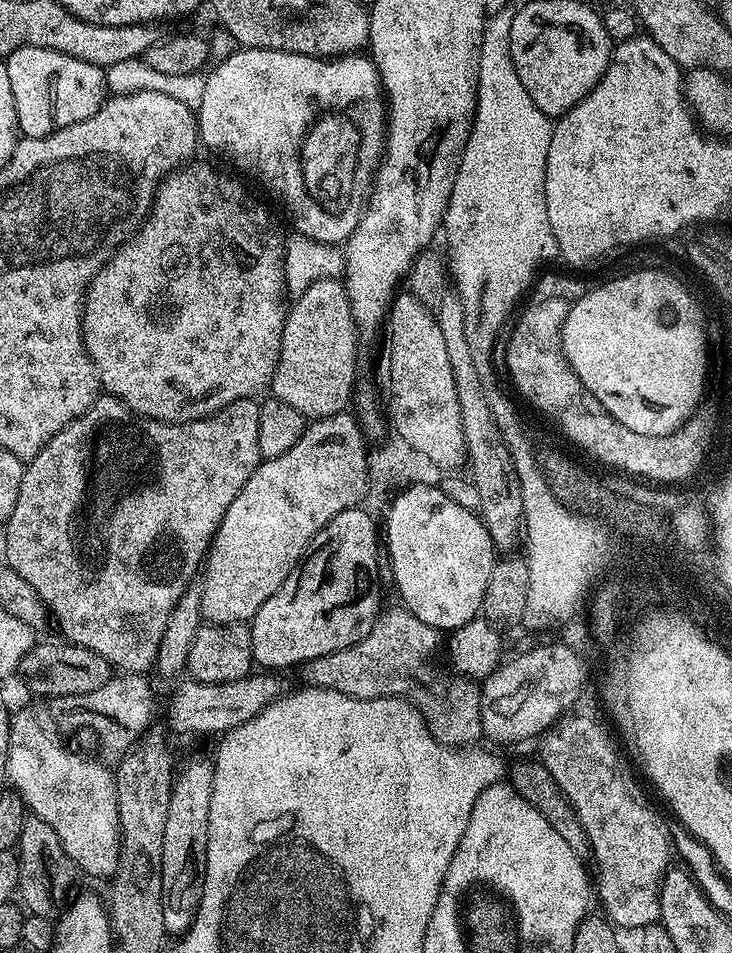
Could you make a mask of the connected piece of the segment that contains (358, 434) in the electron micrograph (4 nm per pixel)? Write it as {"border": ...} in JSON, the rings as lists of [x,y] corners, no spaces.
{"border":[[[345,410],[333,416],[324,416],[321,420],[311,421],[305,427],[302,438],[298,438],[298,442],[294,442],[294,446],[290,446],[290,450],[286,450],[286,454],[278,454],[278,458],[270,458],[269,460],[261,459],[260,465],[254,470],[254,474],[250,474],[246,486],[242,486],[242,490],[238,490],[238,498],[234,498],[234,502],[230,502],[230,510],[226,510],[226,514],[216,530],[216,535],[212,539],[212,545],[206,557],[205,572],[208,566],[207,577],[202,580],[202,614],[205,621],[214,624],[237,624],[251,621],[252,617],[258,614],[262,602],[269,600],[280,589],[282,582],[286,582],[286,578],[291,572],[297,571],[298,565],[303,561],[309,549],[313,547],[318,533],[334,517],[342,514],[342,510],[354,508],[365,503],[365,496],[368,493],[369,451],[370,444],[364,437],[359,419],[351,411]]]}

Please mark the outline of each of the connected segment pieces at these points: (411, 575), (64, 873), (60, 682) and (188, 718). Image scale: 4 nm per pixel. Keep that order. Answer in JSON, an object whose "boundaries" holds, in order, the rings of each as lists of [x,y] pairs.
{"boundaries":[[[[420,484],[397,491],[387,512],[388,521],[382,524],[383,539],[384,536],[388,539],[386,560],[393,566],[394,588],[395,591],[400,591],[400,596],[404,599],[401,600],[403,607],[412,612],[414,618],[437,630],[455,630],[466,622],[477,619],[484,606],[490,570],[498,559],[498,549],[492,543],[479,515],[458,506],[458,502],[450,502],[450,498],[446,498],[446,494],[438,486]]],[[[29,815],[22,826],[22,834],[14,851],[18,862],[16,892],[18,900],[20,896],[19,903],[25,909],[28,907],[27,911],[33,916],[55,917],[65,907],[73,891],[72,883],[75,882],[76,876],[78,877],[77,866],[66,854],[66,850],[62,850],[58,834],[54,834],[54,829],[46,826],[42,818]]],[[[59,642],[60,644],[33,643],[23,663],[20,664],[19,675],[24,676],[28,688],[36,696],[49,696],[56,702],[63,702],[68,696],[90,694],[113,678],[114,669],[106,658],[94,654],[94,650],[86,650],[77,644]]],[[[249,674],[240,680],[231,680],[225,684],[204,684],[191,678],[176,692],[172,700],[172,724],[180,732],[216,732],[223,734],[250,722],[264,708],[270,707],[282,696],[279,675]]]]}

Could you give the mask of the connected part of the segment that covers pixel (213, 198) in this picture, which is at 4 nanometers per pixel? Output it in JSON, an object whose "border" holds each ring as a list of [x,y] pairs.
{"border":[[[200,164],[197,168],[190,168],[179,171],[175,176],[169,177],[167,182],[161,183],[160,189],[156,195],[156,202],[150,213],[150,219],[136,233],[135,237],[128,241],[123,248],[119,248],[115,255],[112,256],[108,267],[100,271],[99,275],[92,280],[89,285],[89,294],[85,301],[84,312],[84,335],[85,343],[88,345],[88,354],[92,357],[93,363],[96,365],[99,375],[102,377],[102,384],[111,395],[117,396],[123,404],[128,405],[135,415],[150,420],[165,420],[171,424],[181,424],[182,422],[190,422],[191,420],[201,420],[203,416],[212,416],[218,410],[222,410],[226,406],[230,406],[239,400],[247,400],[255,397],[255,392],[260,392],[269,387],[272,375],[276,369],[276,363],[280,357],[280,347],[282,346],[282,330],[284,329],[284,317],[286,315],[286,289],[284,286],[284,246],[285,237],[280,237],[280,232],[276,229],[276,224],[272,221],[272,216],[239,184],[236,180],[231,180],[228,176],[223,176],[220,172],[215,172],[212,168]]]}

